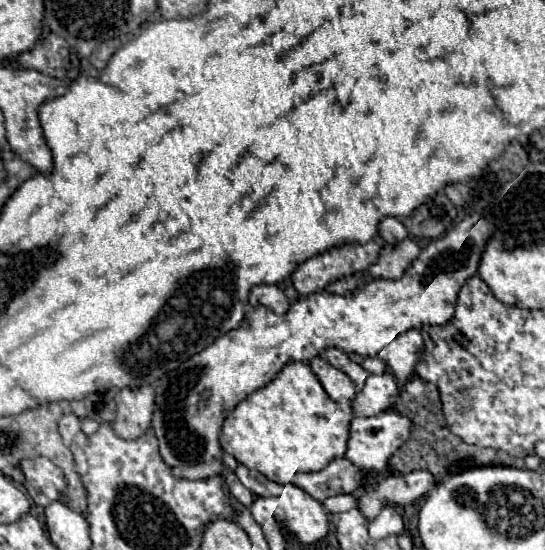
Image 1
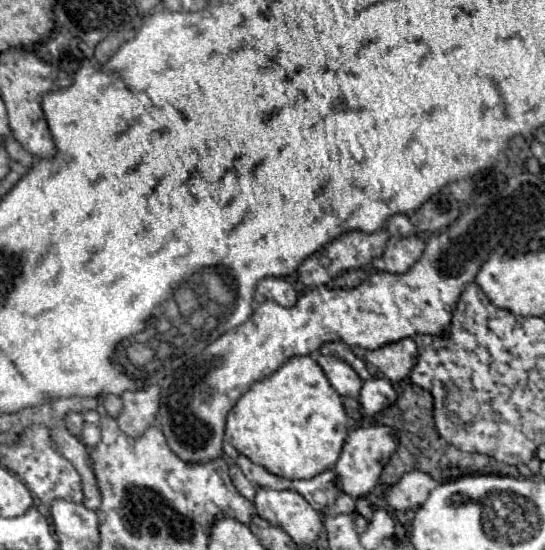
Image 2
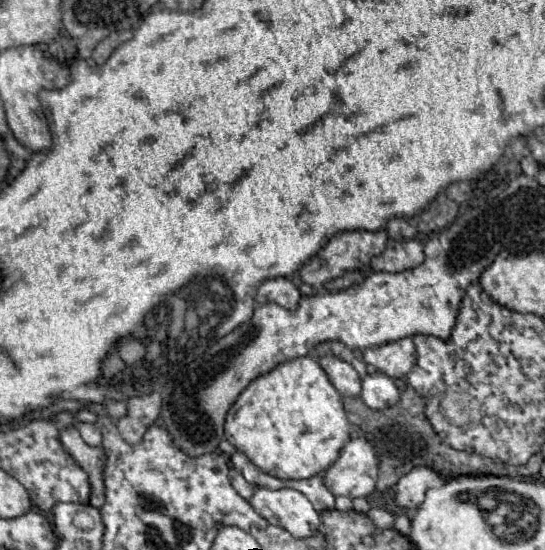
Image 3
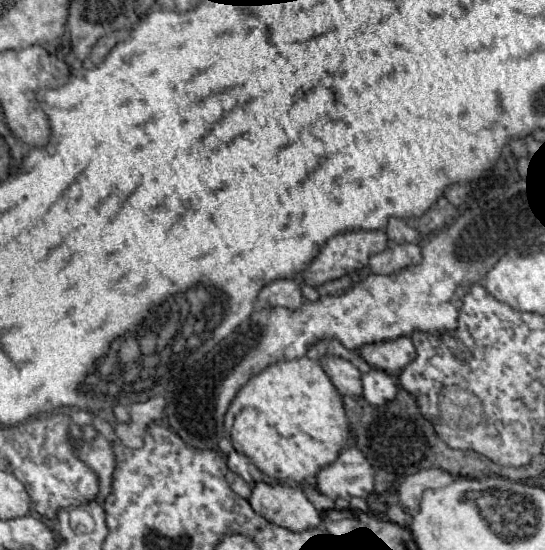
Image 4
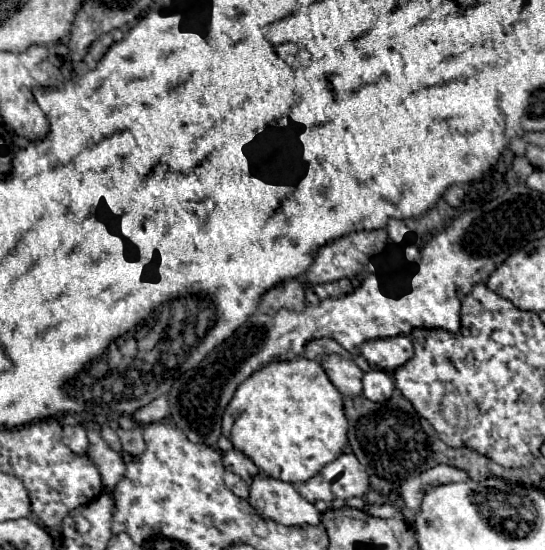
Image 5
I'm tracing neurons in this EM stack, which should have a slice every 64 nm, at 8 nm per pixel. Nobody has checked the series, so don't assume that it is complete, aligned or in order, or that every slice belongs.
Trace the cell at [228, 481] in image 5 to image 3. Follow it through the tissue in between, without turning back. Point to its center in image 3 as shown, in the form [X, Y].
[239, 483]

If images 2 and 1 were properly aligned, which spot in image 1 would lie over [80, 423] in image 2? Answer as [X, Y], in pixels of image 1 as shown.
[75, 430]

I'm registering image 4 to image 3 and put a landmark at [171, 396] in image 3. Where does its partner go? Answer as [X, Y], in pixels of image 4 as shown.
[171, 396]

